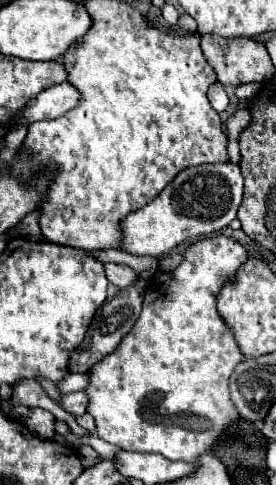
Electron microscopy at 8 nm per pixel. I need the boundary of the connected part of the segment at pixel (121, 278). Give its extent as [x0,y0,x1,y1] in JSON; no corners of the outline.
[104,263,136,289]

